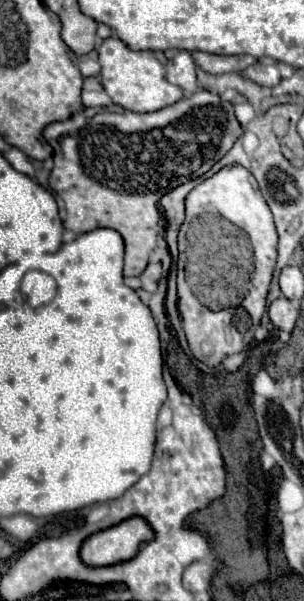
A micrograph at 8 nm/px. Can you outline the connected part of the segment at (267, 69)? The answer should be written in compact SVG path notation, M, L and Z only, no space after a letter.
M259 61L251 67L245 69L247 77L259 85L265 85L265 87L273 87L281 81L281 75L279 75L279 69L277 69L277 63L273 61Z

